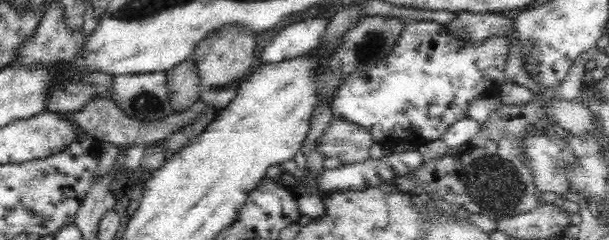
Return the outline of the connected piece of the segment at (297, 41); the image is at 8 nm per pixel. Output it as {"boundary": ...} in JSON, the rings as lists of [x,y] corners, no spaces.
{"boundary":[[[327,20],[295,22],[293,26],[281,29],[262,50],[263,66],[303,58],[319,44]]]}

